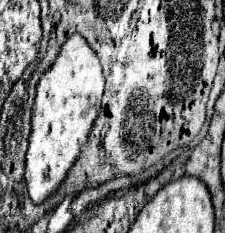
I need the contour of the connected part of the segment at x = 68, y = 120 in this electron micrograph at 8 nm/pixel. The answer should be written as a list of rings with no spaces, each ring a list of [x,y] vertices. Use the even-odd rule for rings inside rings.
[[[78,33],[70,35],[68,41],[60,47],[60,53],[50,69],[40,77],[36,85],[26,153],[26,185],[34,203],[48,199],[64,181],[66,173],[78,157],[80,147],[88,139],[88,131],[100,109],[102,91],[104,75],[98,57],[84,37],[80,37]]]

